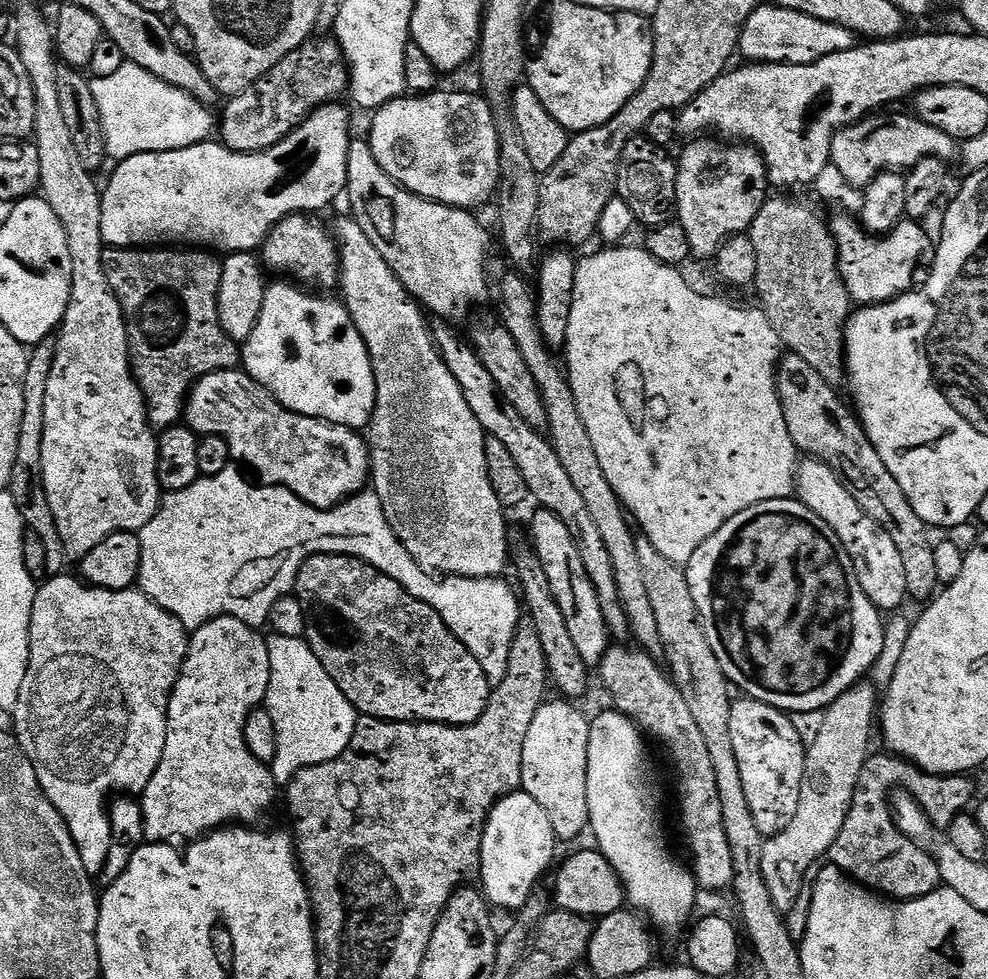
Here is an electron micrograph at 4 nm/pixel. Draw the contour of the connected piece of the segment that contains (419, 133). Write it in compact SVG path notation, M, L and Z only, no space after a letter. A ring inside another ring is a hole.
M435 90L428 96L405 94L375 109L372 129L366 133L369 146L378 158L378 166L407 192L445 204L451 208L476 210L479 204L493 199L500 184L498 166L498 130L490 106L483 95L472 92L442 92Z

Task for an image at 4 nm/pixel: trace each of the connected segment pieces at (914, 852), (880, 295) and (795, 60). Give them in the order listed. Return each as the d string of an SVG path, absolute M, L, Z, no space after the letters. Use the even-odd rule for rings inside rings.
M869 758L858 774L858 786L854 786L854 802L842 834L830 846L827 859L842 869L845 876L865 888L897 902L917 900L941 887L938 862L924 848L914 843L892 821L892 805L889 789L884 789L880 768L875 759Z
M837 215L831 217L830 227L832 237L836 239L842 282L853 305L884 304L895 296L901 296L903 292L913 291L917 283L916 271L923 264L924 267L931 265L934 255L934 241L926 238L926 230L922 230L920 223L915 219L905 218L885 236L873 236L872 233L865 232L863 224L855 215Z
M762 2L740 30L738 52L745 61L757 64L809 64L818 62L818 58L826 58L826 54L850 50L857 43L856 33L849 28L810 18L810 14L780 8L774 2Z

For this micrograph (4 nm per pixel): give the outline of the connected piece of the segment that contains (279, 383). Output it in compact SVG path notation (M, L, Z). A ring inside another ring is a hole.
M269 283L265 287L258 326L254 326L254 334L243 341L243 371L261 384L286 410L325 420L343 428L367 429L376 405L374 370L370 354L366 350L366 342L362 342L362 334L358 334L358 326L354 326L348 308L339 299L319 300L316 296L307 296L296 289L299 287L295 283L276 283L280 284Z

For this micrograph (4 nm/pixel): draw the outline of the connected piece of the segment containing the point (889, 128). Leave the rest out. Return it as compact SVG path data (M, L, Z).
M888 114L869 115L857 124L840 129L834 138L830 163L836 166L839 173L854 187L862 190L879 172L909 170L927 156L936 156L945 162L957 159L958 141L942 134L942 130L920 123L912 114L884 115Z

